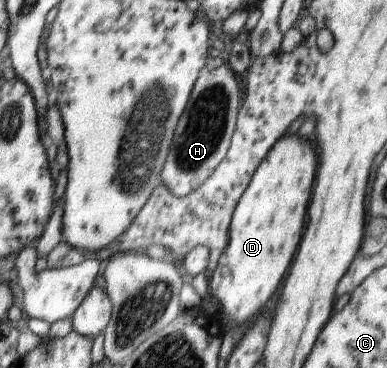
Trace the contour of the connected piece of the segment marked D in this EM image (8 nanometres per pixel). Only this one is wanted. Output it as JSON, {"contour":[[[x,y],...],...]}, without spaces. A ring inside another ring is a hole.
{"contour":[[[282,134],[281,137],[283,137],[283,141],[279,141],[279,145],[276,142],[269,155],[259,165],[250,187],[242,195],[238,208],[234,211],[234,219],[230,225],[230,244],[223,252],[209,282],[208,296],[217,302],[218,311],[223,312],[220,321],[225,329],[229,329],[231,323],[243,325],[243,323],[251,321],[257,313],[263,311],[263,307],[275,295],[275,289],[279,287],[279,283],[293,259],[293,253],[299,245],[299,239],[301,239],[305,207],[309,201],[309,191],[313,185],[317,161],[315,161],[311,143],[307,139],[301,139],[299,135]]]}

